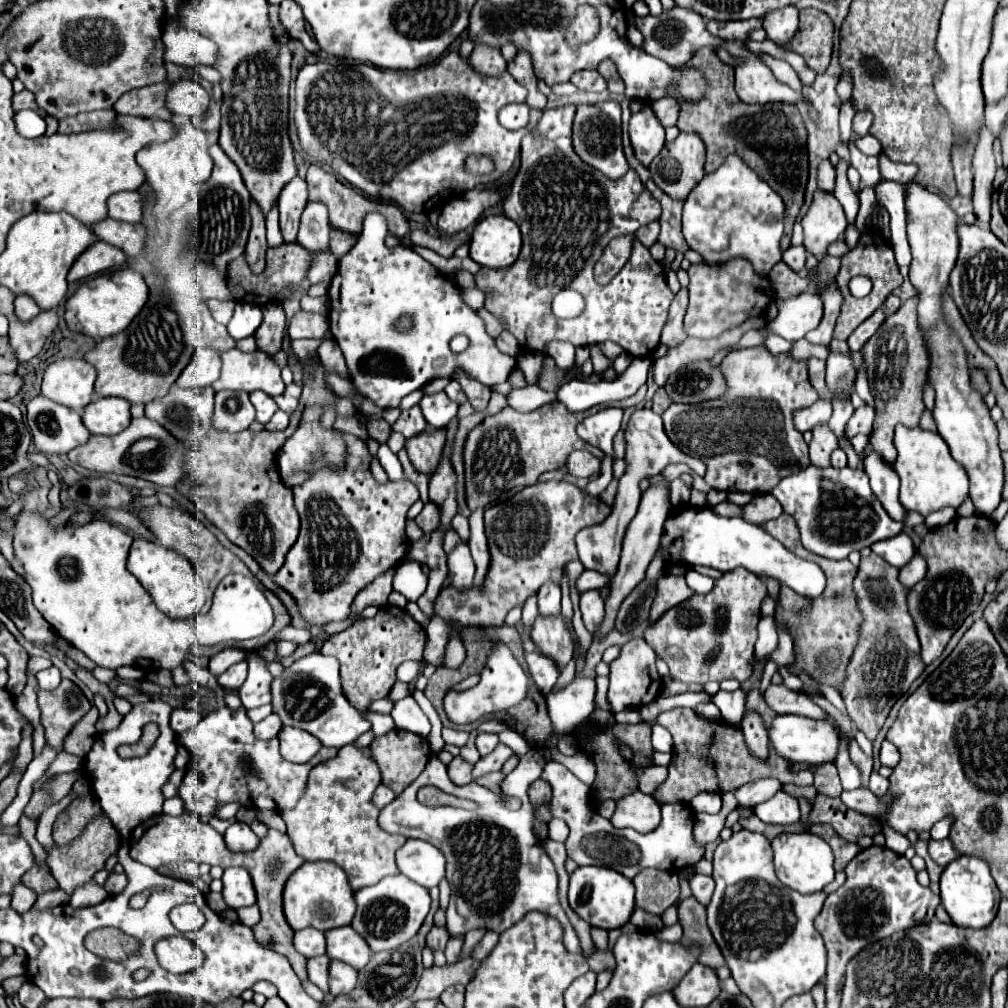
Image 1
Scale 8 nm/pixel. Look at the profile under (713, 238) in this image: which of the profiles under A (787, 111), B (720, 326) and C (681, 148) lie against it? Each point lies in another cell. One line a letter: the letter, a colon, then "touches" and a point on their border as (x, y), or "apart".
A: touches (763, 181)
B: touches (736, 257)
C: touches (694, 187)

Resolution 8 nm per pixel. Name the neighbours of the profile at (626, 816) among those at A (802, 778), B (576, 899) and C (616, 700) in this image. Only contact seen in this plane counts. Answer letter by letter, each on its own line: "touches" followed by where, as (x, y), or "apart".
A: touches (656, 799)
B: apart
C: apart

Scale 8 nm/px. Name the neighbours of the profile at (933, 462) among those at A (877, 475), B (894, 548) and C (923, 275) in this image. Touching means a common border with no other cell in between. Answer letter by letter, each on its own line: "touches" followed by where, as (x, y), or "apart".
A: touches (898, 489)
B: apart
C: touches (955, 460)

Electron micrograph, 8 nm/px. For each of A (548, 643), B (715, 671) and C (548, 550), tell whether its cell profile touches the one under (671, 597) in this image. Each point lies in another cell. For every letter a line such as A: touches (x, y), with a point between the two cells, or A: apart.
A: apart
B: touches (671, 608)
C: apart

